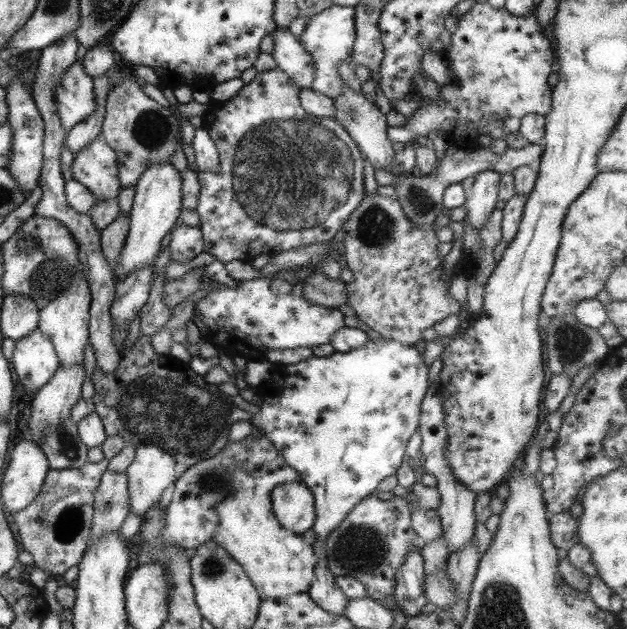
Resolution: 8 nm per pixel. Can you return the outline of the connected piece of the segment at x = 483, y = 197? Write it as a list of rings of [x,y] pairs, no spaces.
[[[484,170],[467,177],[459,184],[465,193],[464,209],[466,217],[464,225],[470,225],[477,231],[490,225],[493,214],[497,211],[497,192],[500,174],[496,171]]]

